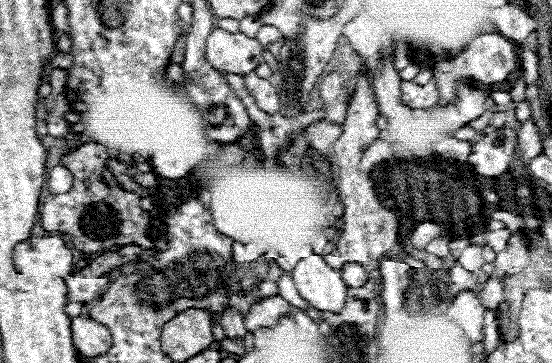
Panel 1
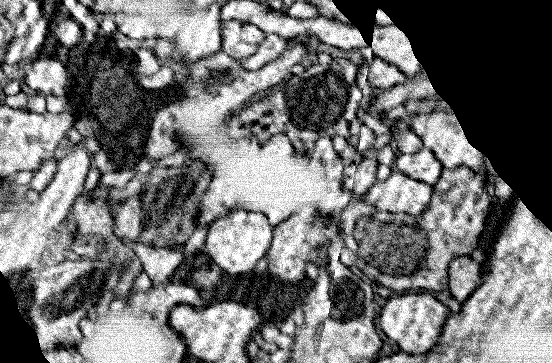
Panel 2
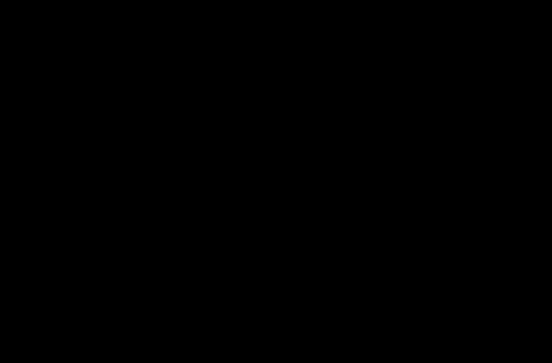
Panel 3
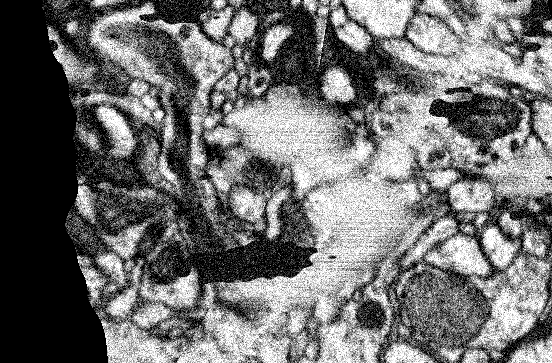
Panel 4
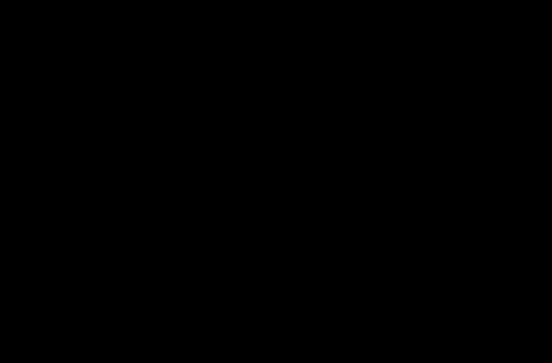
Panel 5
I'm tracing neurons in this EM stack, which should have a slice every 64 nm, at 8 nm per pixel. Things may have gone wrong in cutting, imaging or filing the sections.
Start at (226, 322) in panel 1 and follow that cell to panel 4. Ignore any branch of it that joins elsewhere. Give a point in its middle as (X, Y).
(446, 227)

